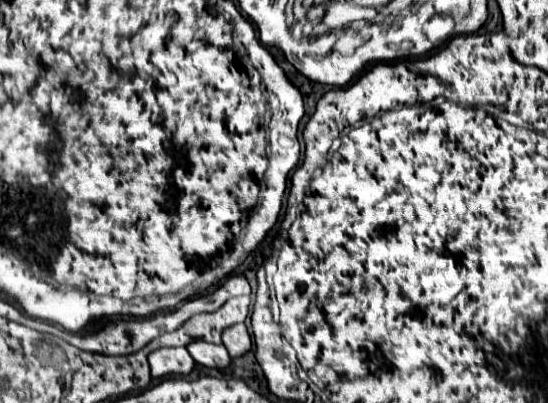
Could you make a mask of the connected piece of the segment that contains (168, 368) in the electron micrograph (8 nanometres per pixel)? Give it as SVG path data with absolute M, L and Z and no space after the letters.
M186 347L174 349L158 349L148 355L148 363L152 369L152 377L166 377L166 375L188 375L194 369L194 359L186 351Z

